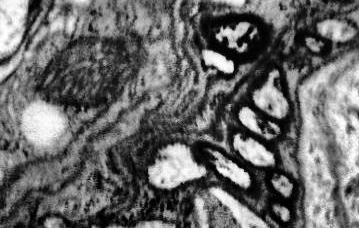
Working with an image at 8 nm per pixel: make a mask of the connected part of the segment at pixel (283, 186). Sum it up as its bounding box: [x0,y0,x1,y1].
[270,169,294,199]

